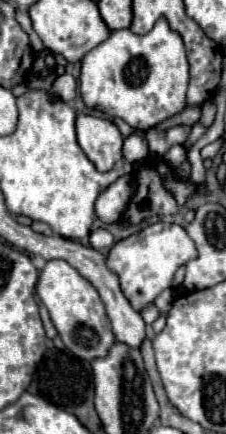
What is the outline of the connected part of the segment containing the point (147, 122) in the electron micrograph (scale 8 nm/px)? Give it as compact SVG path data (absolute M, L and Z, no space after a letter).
M160 17L154 29L148 31L146 35L136 35L130 29L112 31L106 41L88 51L80 67L80 95L86 107L102 111L106 117L120 117L130 127L146 131L186 109L188 79L190 79L190 65L184 41L176 31L170 29L166 17Z

